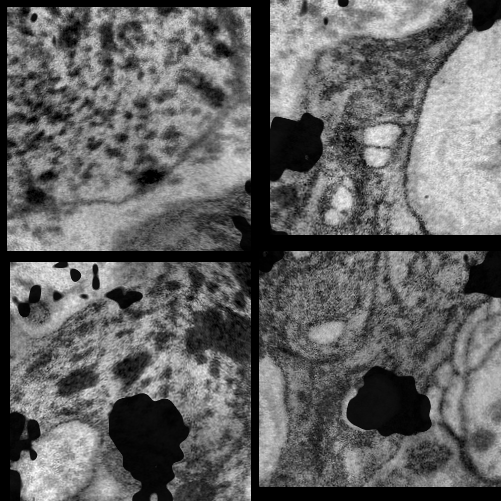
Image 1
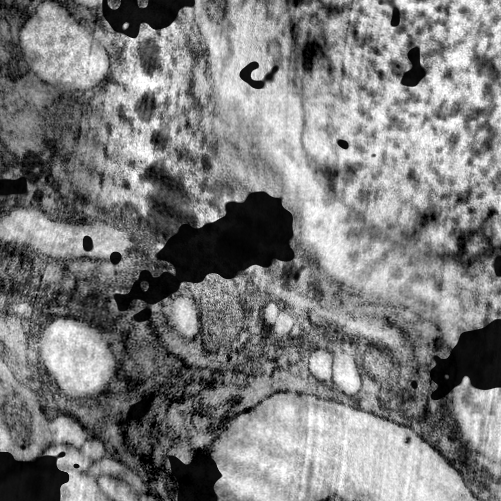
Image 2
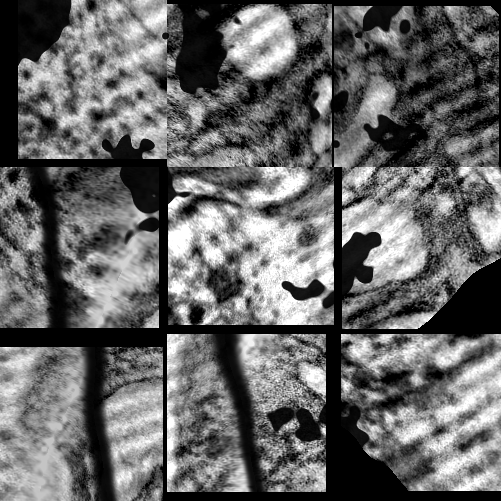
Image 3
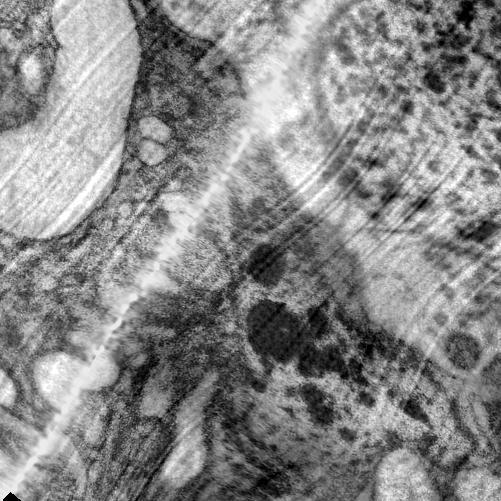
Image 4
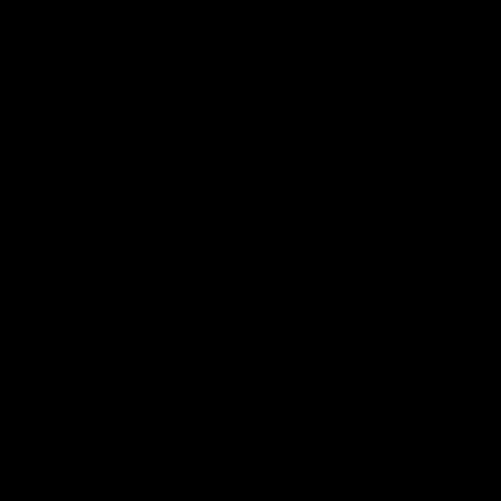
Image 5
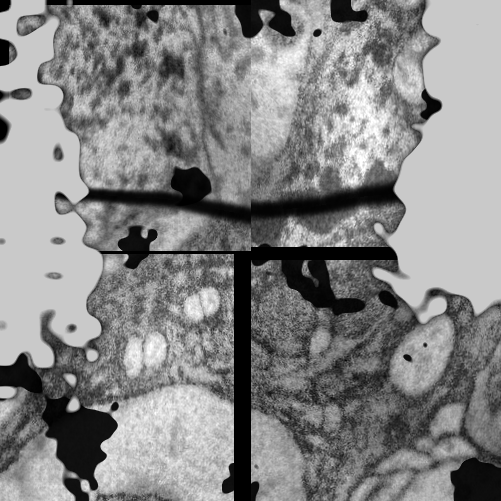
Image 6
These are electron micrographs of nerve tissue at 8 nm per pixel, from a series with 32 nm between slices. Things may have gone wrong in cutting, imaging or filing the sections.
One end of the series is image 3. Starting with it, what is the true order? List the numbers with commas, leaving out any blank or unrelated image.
3, 1, 2, 4, 6

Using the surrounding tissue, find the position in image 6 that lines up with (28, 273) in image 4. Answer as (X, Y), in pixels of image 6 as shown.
(329, 429)

